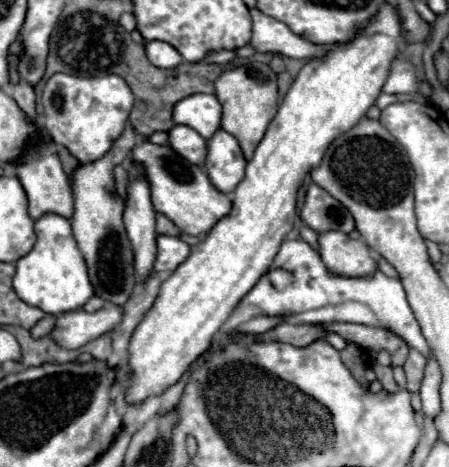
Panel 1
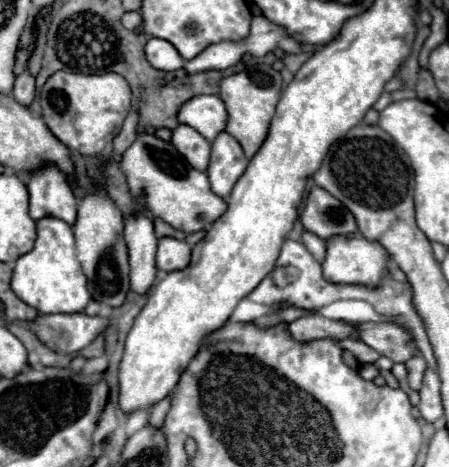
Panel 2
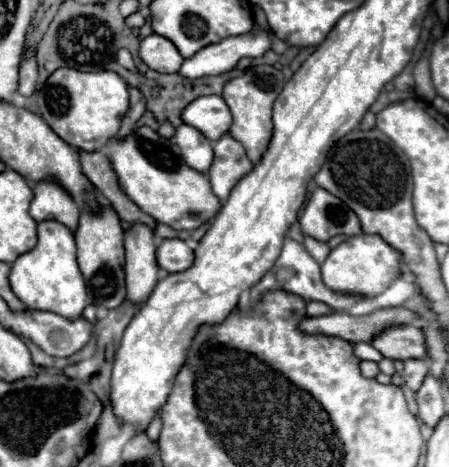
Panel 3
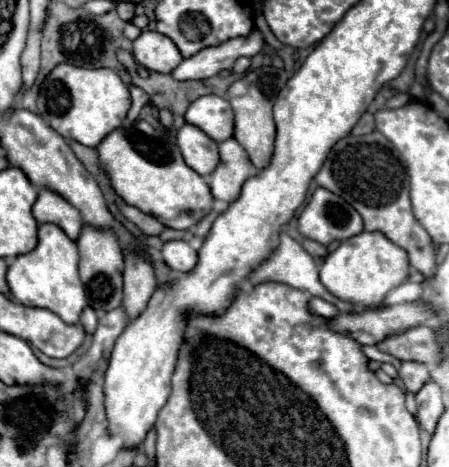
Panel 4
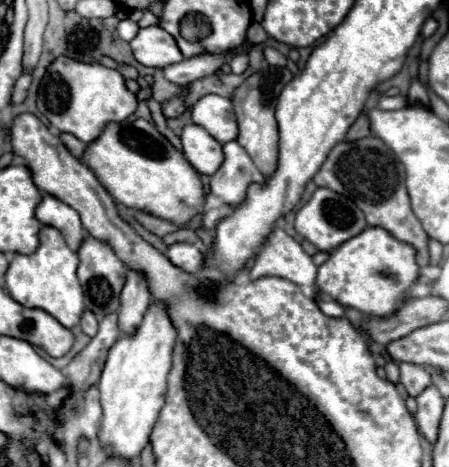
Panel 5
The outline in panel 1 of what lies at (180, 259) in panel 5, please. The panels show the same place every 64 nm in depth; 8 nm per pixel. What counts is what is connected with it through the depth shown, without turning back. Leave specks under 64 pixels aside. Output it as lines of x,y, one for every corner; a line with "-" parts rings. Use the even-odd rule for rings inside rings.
158,236
158,256
154,262
156,272
174,272
190,254
190,246
176,236

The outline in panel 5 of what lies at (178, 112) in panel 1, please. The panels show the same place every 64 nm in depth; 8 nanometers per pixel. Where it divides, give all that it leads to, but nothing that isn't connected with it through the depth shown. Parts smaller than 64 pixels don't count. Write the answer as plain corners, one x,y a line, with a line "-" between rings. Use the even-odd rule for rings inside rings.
204,96
192,106
192,122
206,128
218,142
230,142
238,138
238,122
230,98

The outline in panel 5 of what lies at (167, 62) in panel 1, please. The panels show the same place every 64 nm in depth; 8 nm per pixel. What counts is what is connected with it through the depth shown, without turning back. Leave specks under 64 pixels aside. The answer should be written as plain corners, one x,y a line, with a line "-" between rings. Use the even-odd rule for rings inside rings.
160,26
140,28
130,48
134,58
144,66
168,66
184,58
176,40

